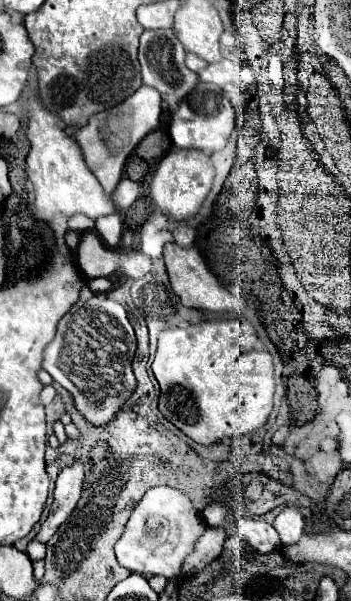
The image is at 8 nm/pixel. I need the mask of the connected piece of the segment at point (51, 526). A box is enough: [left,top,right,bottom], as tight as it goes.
[36,461,84,543]

